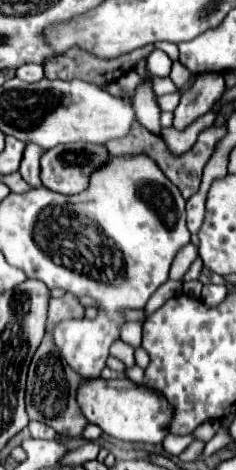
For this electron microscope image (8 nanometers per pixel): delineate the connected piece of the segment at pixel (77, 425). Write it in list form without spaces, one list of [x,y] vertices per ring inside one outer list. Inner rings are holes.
[[[50,334],[44,336],[40,348],[36,350],[30,370],[28,370],[28,384],[26,384],[26,410],[30,420],[38,420],[50,428],[54,428],[60,436],[82,436],[84,426],[88,424],[88,420],[84,420],[78,404],[76,404],[76,388],[80,386],[84,378],[76,372],[72,372],[72,368],[68,368],[68,364],[64,362],[64,358],[60,356],[58,348],[52,344]]]

